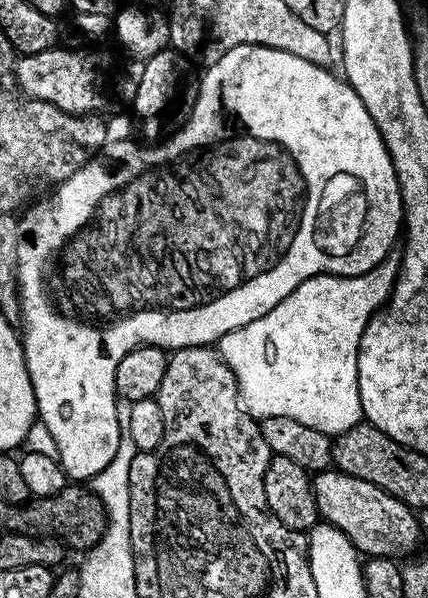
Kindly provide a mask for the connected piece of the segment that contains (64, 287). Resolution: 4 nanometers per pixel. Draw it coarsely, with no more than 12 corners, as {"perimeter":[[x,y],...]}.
{"perimeter":[[222,53],[167,141],[22,223],[24,360],[65,476],[118,361],[206,347],[393,254],[362,97]]}

